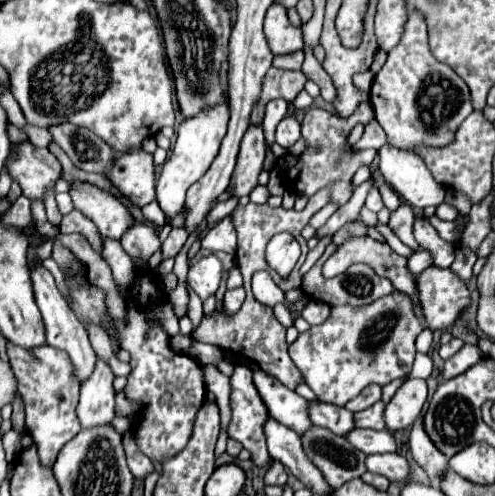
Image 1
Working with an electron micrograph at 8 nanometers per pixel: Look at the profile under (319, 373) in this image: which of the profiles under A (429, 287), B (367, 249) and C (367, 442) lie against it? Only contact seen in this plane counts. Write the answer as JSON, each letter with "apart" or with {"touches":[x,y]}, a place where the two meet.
{"A":{"touches":[421,320]},"B":{"touches":[405,294]},"C":"apart"}

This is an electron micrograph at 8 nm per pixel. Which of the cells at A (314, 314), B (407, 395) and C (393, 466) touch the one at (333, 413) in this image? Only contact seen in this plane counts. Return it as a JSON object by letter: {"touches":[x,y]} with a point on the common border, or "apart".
{"A":"apart","B":"apart","C":"apart"}

